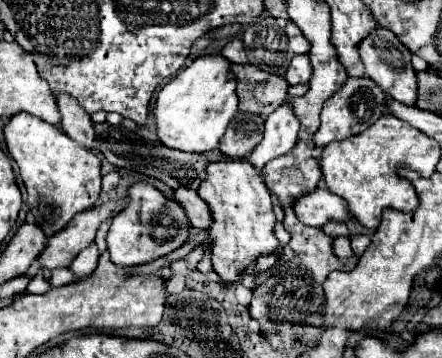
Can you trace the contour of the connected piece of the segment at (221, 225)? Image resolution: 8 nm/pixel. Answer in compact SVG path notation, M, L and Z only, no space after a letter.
M222 156L216 162L208 162L206 180L198 188L198 194L210 204L214 212L214 224L210 226L212 244L212 268L222 278L222 284L234 284L238 274L242 274L252 260L260 254L272 254L278 250L278 240L274 238L274 212L272 196L264 184L264 178L248 160L232 160Z

